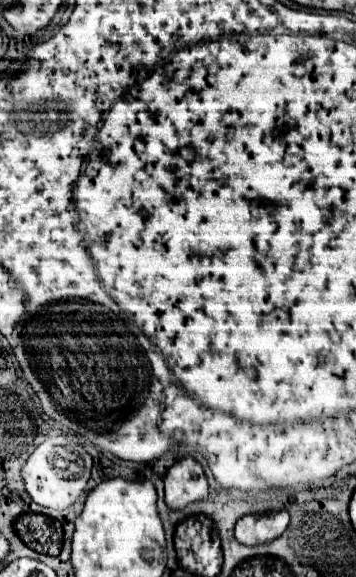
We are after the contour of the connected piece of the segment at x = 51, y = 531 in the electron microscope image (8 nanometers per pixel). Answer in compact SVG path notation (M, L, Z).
M22 514L16 520L16 532L36 552L46 556L58 556L64 542L62 524L44 514Z

